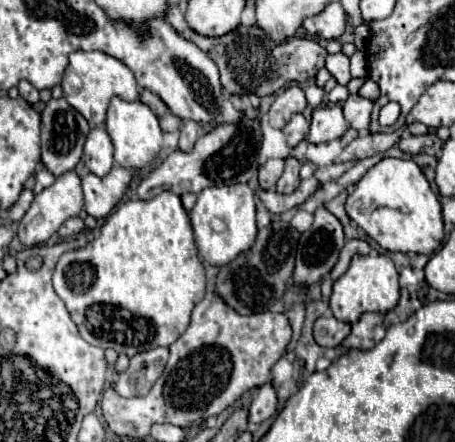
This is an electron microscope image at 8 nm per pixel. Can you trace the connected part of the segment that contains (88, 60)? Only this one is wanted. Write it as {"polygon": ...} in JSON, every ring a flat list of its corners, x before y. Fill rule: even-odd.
{"polygon":[[74,51,70,55,70,63,62,79,62,91,64,91,64,99,76,111,80,111,90,125,96,125,96,127,104,125,106,109,114,95,126,101,138,99,138,83,134,79,134,73,120,59,100,51]]}

